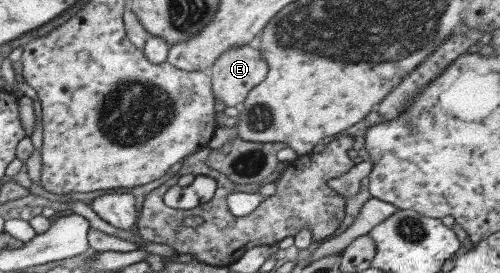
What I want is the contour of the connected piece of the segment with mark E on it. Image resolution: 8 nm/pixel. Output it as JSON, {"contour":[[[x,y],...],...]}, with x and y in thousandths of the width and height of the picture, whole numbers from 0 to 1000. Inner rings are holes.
{"contour":[[[510,158],[444,190],[414,260],[426,355],[452,392],[474,392],[532,275],[532,223]]]}

